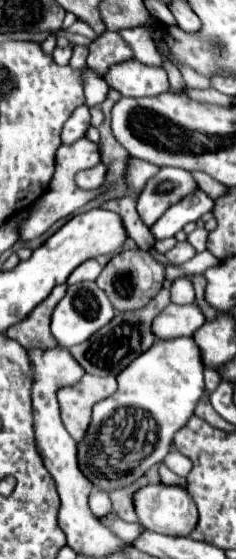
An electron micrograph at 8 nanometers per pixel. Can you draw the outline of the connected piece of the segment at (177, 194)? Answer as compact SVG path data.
M162 168L140 192L136 210L142 222L150 226L166 212L166 208L194 192L198 192L198 182L190 172L182 168Z

